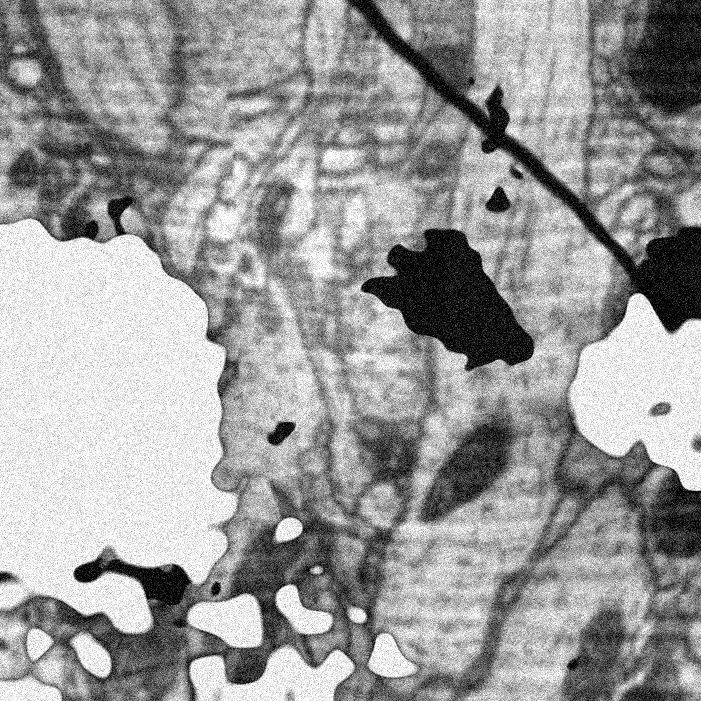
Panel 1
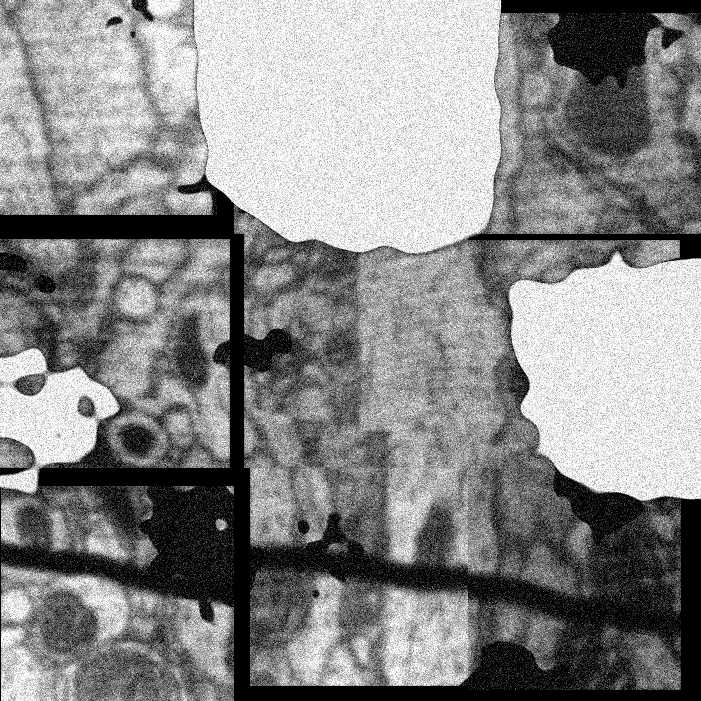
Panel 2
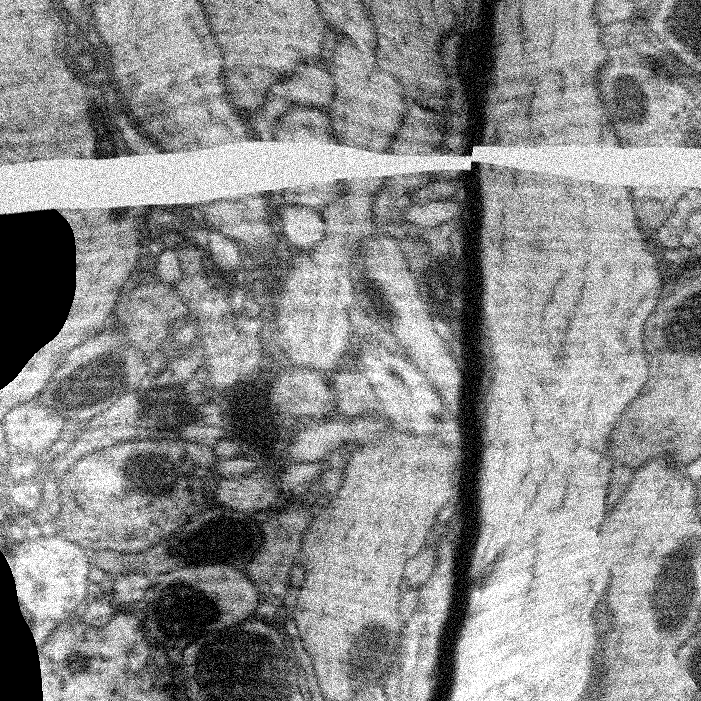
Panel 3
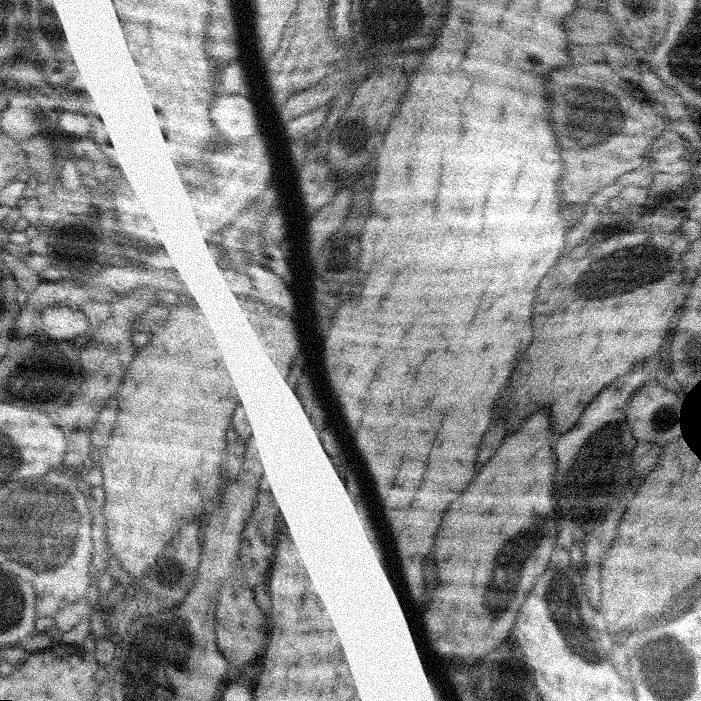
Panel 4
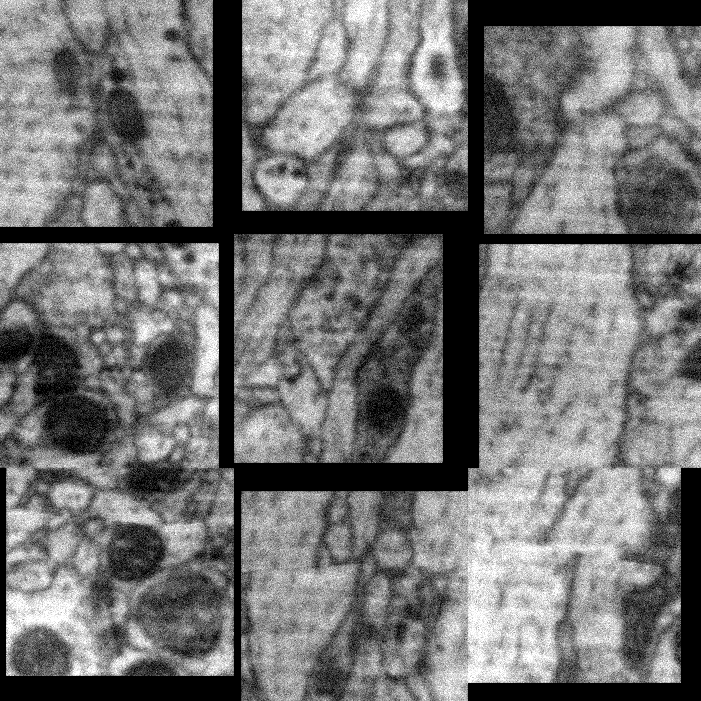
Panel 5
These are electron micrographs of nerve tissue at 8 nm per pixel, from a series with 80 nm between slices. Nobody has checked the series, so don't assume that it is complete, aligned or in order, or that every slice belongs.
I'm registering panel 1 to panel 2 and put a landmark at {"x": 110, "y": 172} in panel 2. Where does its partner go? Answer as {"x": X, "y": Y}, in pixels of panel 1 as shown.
{"x": 257, "y": 87}

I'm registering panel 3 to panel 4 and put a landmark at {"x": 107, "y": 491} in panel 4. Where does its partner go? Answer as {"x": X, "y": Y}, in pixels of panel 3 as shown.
{"x": 301, "y": 643}

